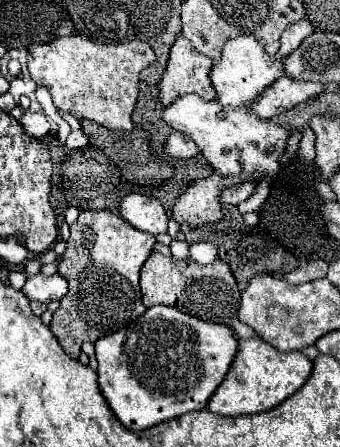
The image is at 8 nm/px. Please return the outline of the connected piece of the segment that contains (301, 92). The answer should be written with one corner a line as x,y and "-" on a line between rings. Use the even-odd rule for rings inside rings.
282,76
270,88
266,88
266,92
252,104
252,110
260,118
272,118
292,110
296,104
302,104
322,92
324,84
320,82
304,82
292,80
290,76

